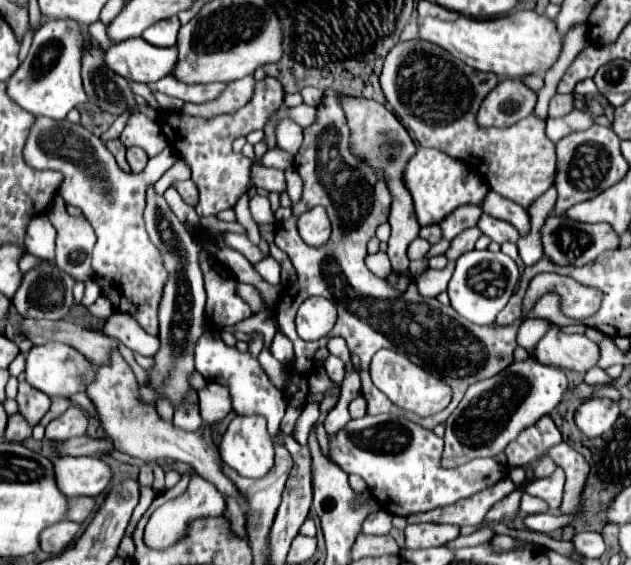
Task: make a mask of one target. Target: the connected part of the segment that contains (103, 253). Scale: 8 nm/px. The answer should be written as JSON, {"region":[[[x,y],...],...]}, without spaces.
{"region":[[[35,117],[23,149],[23,159],[33,169],[59,171],[63,175],[59,185],[61,197],[65,203],[79,207],[83,215],[87,215],[97,235],[97,245],[93,249],[93,271],[95,281],[101,287],[101,295],[111,301],[115,313],[129,313],[149,335],[157,337],[157,313],[163,287],[167,283],[167,269],[159,249],[149,241],[143,227],[143,203],[147,183],[159,181],[159,177],[175,163],[175,151],[171,151],[171,147],[163,149],[149,161],[143,175],[131,175],[117,165],[103,141],[83,125],[75,125],[67,119],[55,121]]]}

